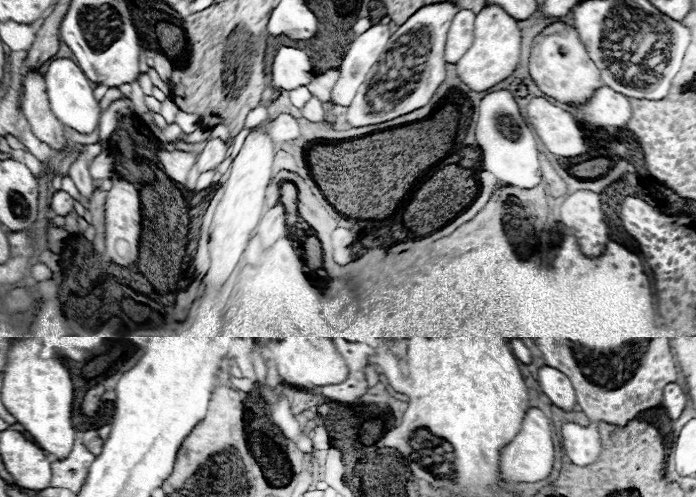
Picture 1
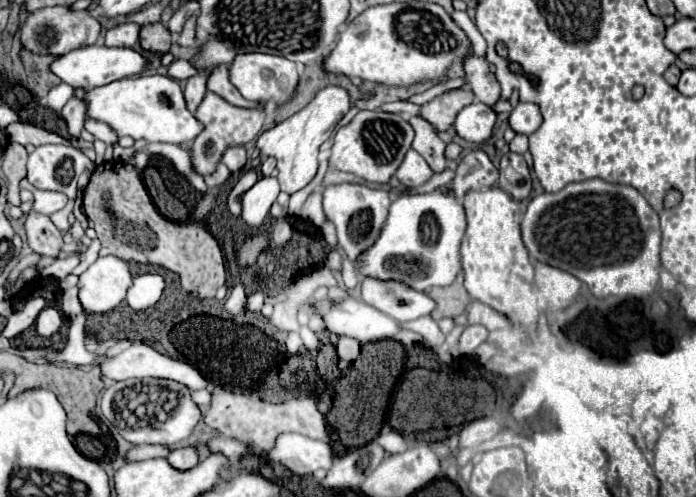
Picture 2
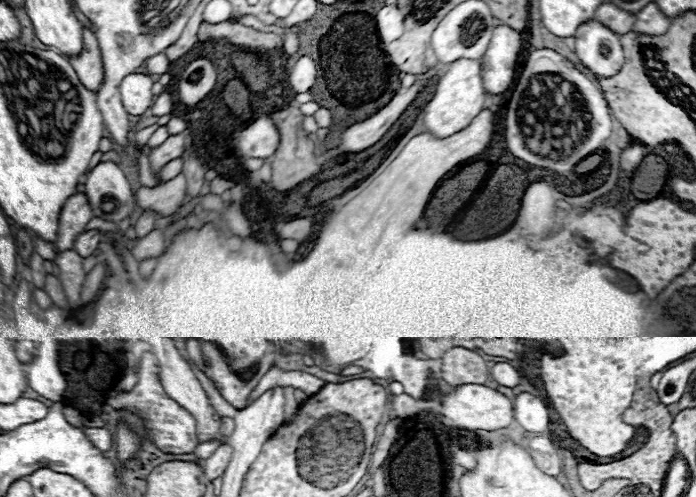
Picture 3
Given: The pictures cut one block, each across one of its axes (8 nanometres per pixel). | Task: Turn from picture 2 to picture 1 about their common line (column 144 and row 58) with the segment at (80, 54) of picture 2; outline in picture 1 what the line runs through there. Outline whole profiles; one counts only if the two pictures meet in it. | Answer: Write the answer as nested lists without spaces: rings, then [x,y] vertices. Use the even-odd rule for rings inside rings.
[[[56,58],[48,64],[46,68],[46,88],[48,88],[48,100],[54,116],[64,124],[74,128],[80,134],[90,134],[98,128],[98,118],[100,118],[100,106],[94,100],[94,86],[92,82],[84,76],[84,72],[78,68],[76,62],[70,58]]]

